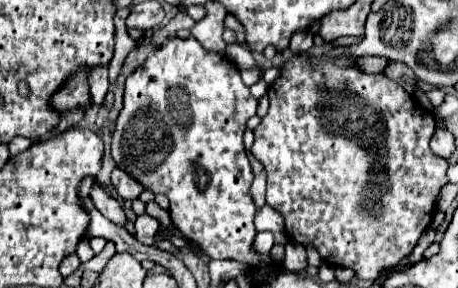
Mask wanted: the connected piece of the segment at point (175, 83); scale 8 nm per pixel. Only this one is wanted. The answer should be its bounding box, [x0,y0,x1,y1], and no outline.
[111,35,275,267]

